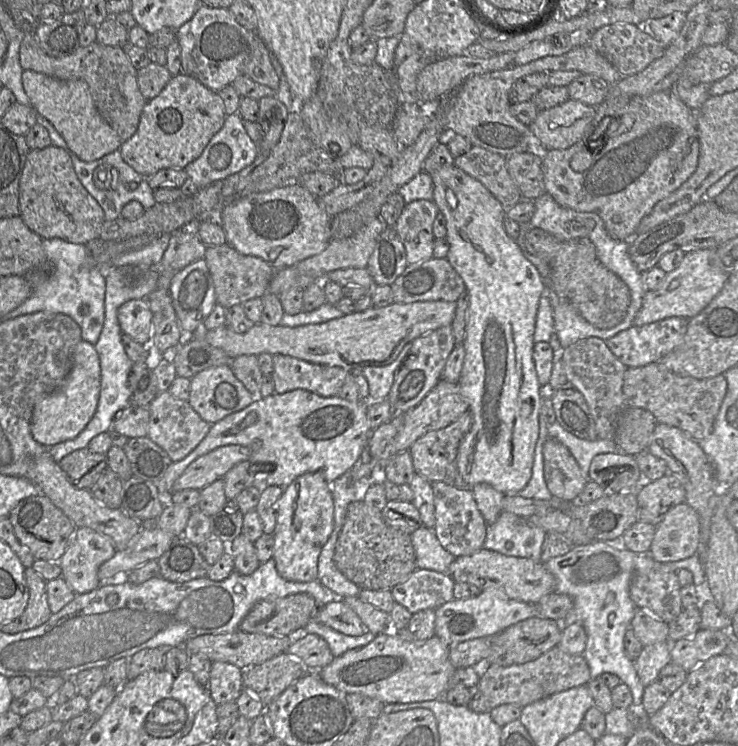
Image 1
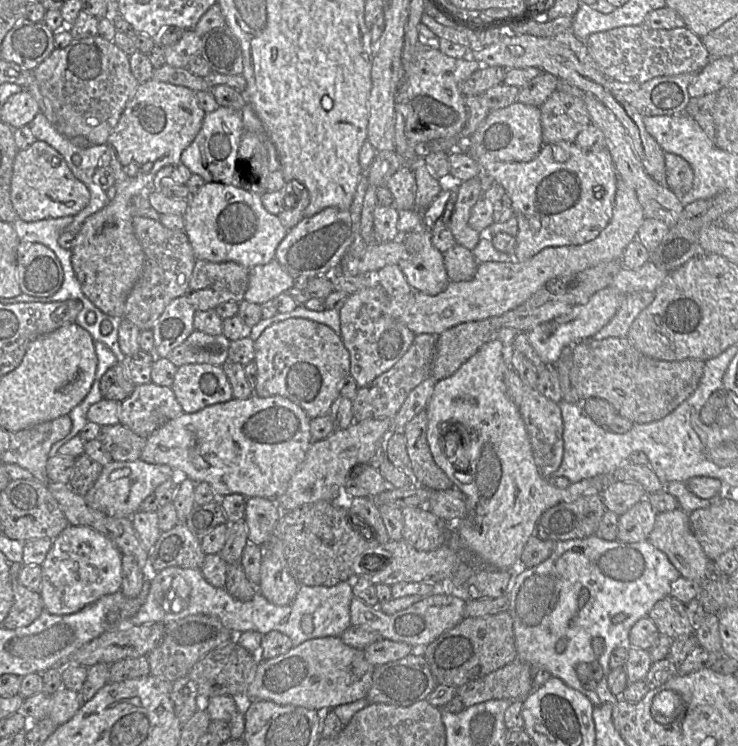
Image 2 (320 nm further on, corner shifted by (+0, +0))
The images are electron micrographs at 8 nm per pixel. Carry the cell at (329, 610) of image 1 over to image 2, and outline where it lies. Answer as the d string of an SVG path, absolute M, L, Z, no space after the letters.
M434 594L424 597L407 609L394 614L384 613L378 606L370 606L355 596L350 603L351 624L369 627L381 634L383 639L405 642L419 651L432 643L443 632L453 628L465 618L466 600L451 594Z

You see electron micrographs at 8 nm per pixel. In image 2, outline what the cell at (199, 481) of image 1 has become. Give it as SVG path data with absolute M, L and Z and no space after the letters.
M140 459L132 462L112 461L102 468L93 487L83 496L87 505L112 517L131 517L155 489L176 472L165 464L149 464Z

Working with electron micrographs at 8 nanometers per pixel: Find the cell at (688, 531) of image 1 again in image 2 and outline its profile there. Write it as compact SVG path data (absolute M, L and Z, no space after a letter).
M645 498L619 516L617 540L624 543L647 541L658 512Z

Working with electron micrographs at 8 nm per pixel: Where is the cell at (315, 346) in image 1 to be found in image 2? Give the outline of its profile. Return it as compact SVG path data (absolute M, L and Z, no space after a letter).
M618 178L615 202L610 222L592 241L575 246L547 247L533 257L521 262L513 260L510 262L489 261L479 263L477 272L472 280L459 282L450 281L444 291L437 295L412 291L407 295L390 297L387 305L387 313L404 323L415 335L429 333L435 336L438 336L444 331L462 323L501 316L525 303L550 280L580 272L602 262L621 259L628 244L637 239L638 229L644 219L643 208L637 198L636 192L622 179Z

